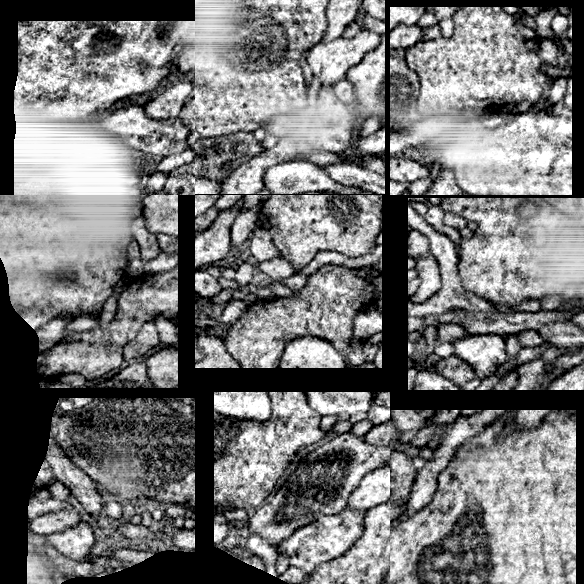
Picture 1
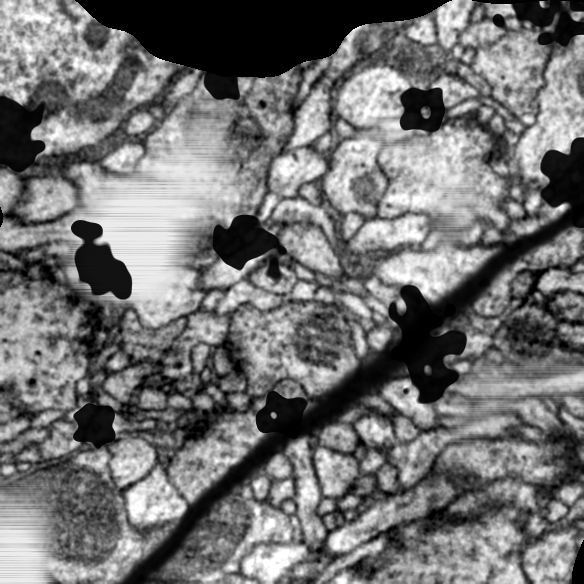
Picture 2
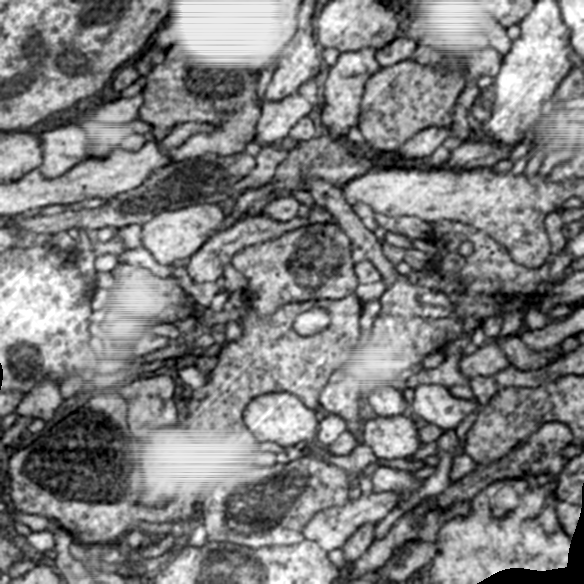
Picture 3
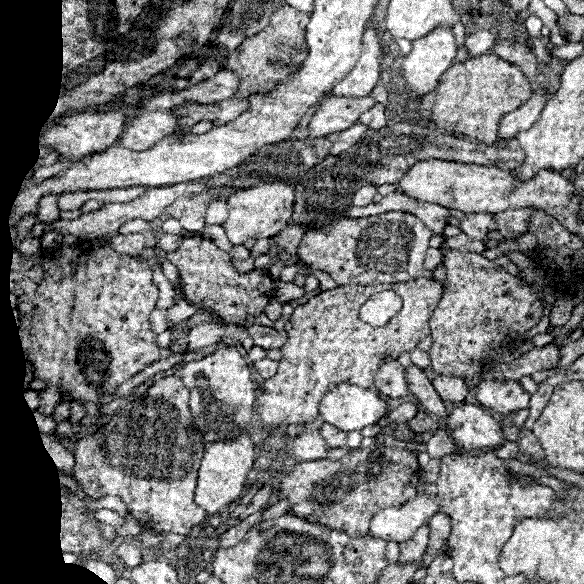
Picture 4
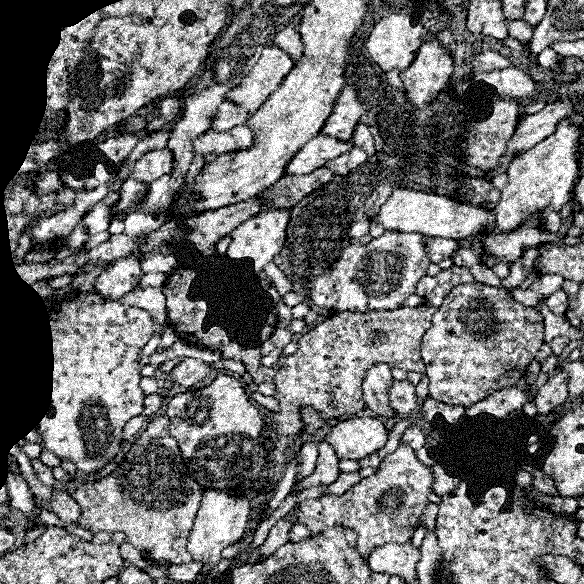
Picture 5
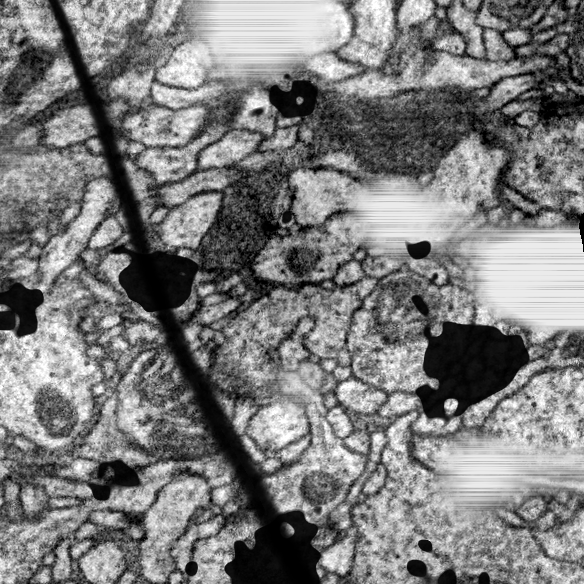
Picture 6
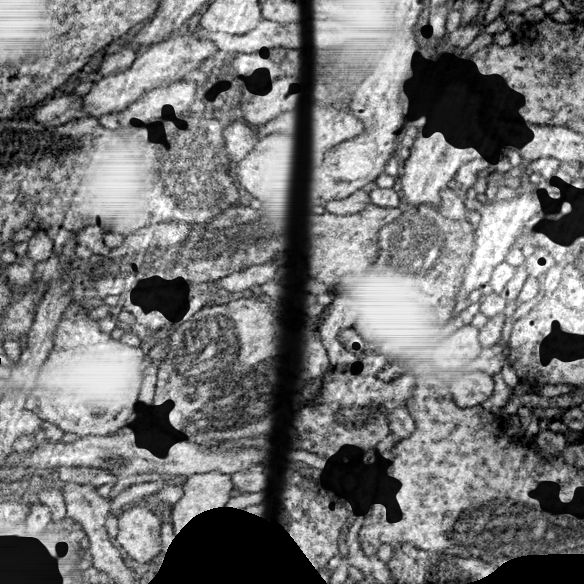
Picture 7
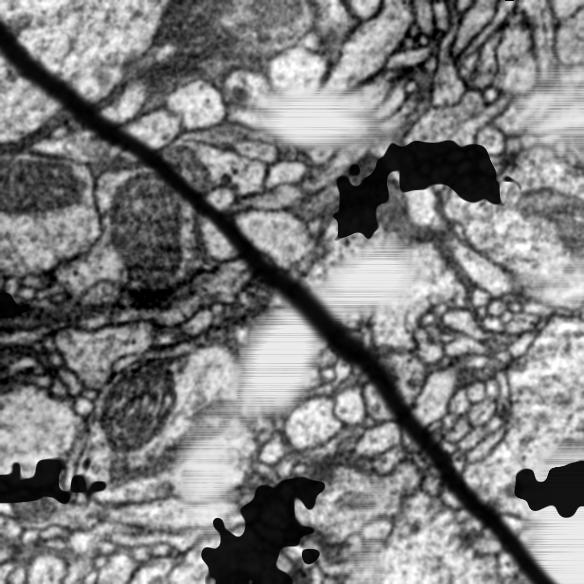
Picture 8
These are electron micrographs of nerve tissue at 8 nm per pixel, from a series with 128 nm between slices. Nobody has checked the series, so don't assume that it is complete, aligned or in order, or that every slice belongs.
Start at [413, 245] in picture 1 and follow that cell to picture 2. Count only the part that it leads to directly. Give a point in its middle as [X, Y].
[360, 336]

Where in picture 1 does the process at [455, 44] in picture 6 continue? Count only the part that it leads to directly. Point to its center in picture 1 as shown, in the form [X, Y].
[404, 37]

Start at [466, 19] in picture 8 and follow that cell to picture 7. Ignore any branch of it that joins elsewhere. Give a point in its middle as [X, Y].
[355, 163]

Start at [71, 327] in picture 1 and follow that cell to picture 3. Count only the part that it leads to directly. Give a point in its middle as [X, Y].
[6, 403]

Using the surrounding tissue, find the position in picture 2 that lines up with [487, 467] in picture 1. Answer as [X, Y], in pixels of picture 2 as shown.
[399, 537]

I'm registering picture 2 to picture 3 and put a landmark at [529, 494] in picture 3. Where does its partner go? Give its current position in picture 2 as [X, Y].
[482, 555]

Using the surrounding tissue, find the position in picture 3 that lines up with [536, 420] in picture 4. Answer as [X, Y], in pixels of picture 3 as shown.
[472, 428]

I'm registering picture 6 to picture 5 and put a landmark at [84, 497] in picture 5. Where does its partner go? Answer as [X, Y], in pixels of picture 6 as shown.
[42, 464]

